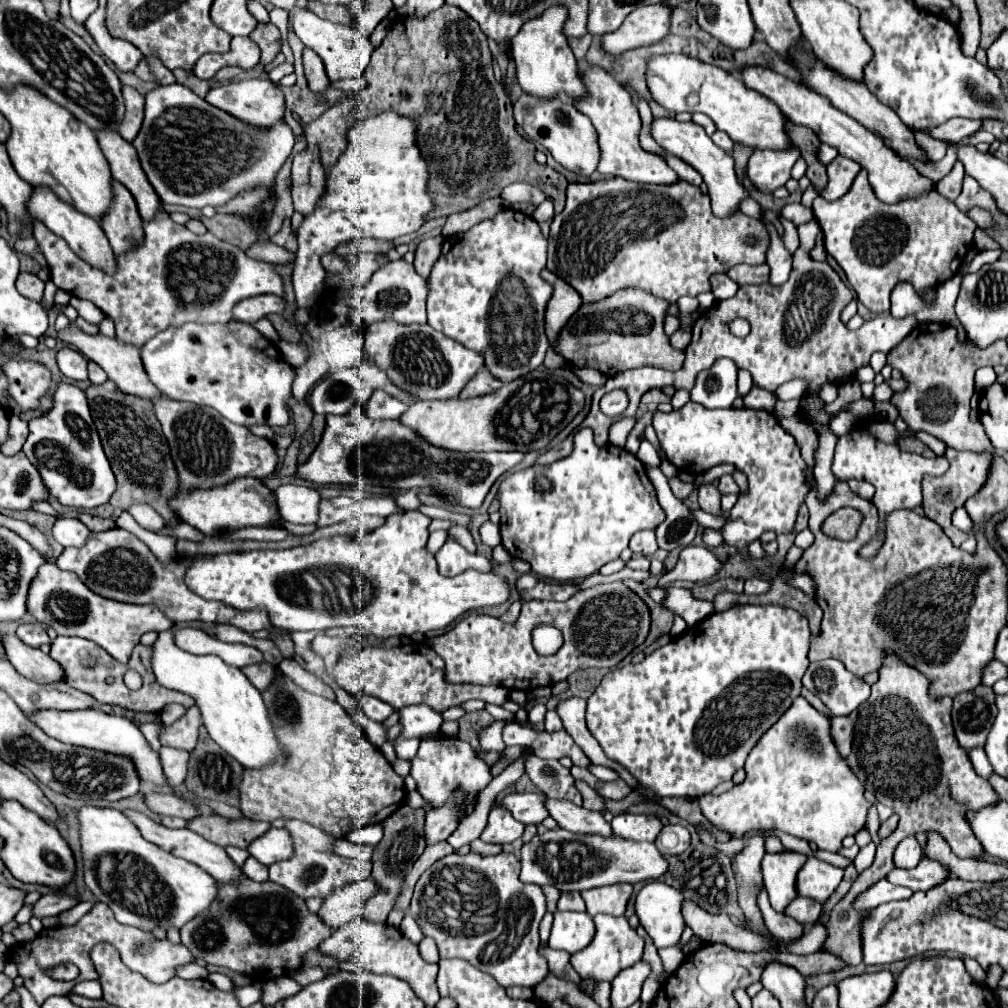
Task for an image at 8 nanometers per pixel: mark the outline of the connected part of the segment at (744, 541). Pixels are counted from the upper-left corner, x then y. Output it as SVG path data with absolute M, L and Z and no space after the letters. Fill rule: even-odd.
M688 402L680 410L668 414L656 412L652 426L666 460L678 470L704 474L714 466L732 464L746 474L748 490L738 494L738 502L728 512L728 522L720 530L724 542L734 546L742 558L750 556L748 546L764 532L772 530L776 534L788 534L790 528L794 528L798 510L804 504L806 494L812 490L808 482L812 466L804 462L800 444L792 434L784 432L772 412L750 408L708 410L696 402Z

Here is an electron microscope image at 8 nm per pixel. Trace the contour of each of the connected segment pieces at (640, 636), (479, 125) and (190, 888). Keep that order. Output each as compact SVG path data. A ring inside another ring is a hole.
M624 582L596 584L588 590L580 590L568 602L550 602L550 600L528 600L522 602L520 618L514 624L504 624L498 618L486 614L470 614L462 618L454 628L430 640L430 646L446 662L446 680L448 682L470 682L470 684L496 684L508 690L530 692L536 686L552 686L566 680L568 674L580 668L614 668L624 660L636 646L644 644L650 632L650 608L648 604L632 592ZM540 624L550 624L558 628L564 636L562 648L554 656L540 656L532 646L532 630Z
M444 4L438 12L424 20L408 16L396 18L388 36L384 38L384 44L372 52L370 66L362 77L366 80L364 90L340 98L320 118L304 128L308 148L318 148L318 156L326 174L332 170L344 148L348 148L348 128L352 128L352 124L358 124L360 118L378 116L380 112L396 112L416 120L416 146L420 148L420 154L424 156L430 172L428 194L434 202L430 218L462 212L486 198L500 196L500 192L512 182L528 182L540 188L546 198L552 200L556 214L564 210L568 180L554 168L534 160L534 144L520 136L516 130L512 102L506 86L494 78L486 36L480 32L480 26L460 8Z
M84 806L78 812L78 820L86 886L94 892L96 900L112 908L118 922L142 928L144 932L152 932L158 926L180 930L216 900L218 882L208 872L144 840L124 812Z

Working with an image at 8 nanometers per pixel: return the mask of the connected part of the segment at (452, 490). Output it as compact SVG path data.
M354 406L350 414L344 416L328 416L326 418L326 430L324 436L310 456L306 464L300 464L296 474L300 478L306 478L314 484L350 484L356 488L362 486L388 486L398 490L412 490L422 486L436 486L440 494L452 498L458 504L464 504L468 508L478 508L490 486L496 482L498 476L502 476L506 470L514 468L518 462L522 462L524 452L446 452L440 448L434 448L426 444L422 438L418 438L410 428L402 426L398 420L370 420L364 414L364 406Z

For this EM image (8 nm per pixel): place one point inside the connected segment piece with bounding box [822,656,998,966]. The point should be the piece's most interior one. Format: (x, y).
(901, 744)

